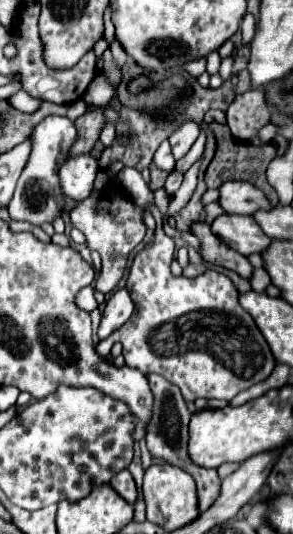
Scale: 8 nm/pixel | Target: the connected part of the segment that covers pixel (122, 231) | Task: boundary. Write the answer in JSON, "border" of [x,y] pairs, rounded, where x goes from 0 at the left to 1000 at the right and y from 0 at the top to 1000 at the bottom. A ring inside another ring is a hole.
{"border":[[[365,345],[365,352],[345,363],[331,363],[331,356],[317,352],[317,360],[290,375],[263,378],[256,390],[235,393],[242,419],[283,434],[297,464],[338,472],[338,479],[345,479],[352,502],[324,528],[324,539],[345,543],[352,551],[386,547],[386,539],[420,521],[440,476],[495,446],[502,423],[488,416],[488,401],[495,401],[495,393],[481,386],[468,386],[454,375],[440,375],[427,363],[427,352],[406,345],[392,345],[392,348]]]}

